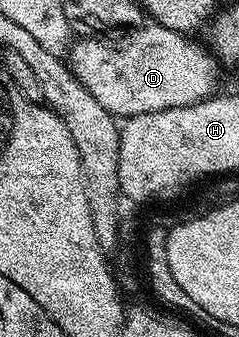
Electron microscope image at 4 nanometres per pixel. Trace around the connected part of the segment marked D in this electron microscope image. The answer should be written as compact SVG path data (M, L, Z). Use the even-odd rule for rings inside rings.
M155 21L131 32L127 39L125 47L111 47L100 37L80 37L70 47L71 71L90 93L94 93L98 105L110 114L127 117L154 113L194 105L217 94L216 82L222 67L207 46L199 47L185 34L166 29Z

